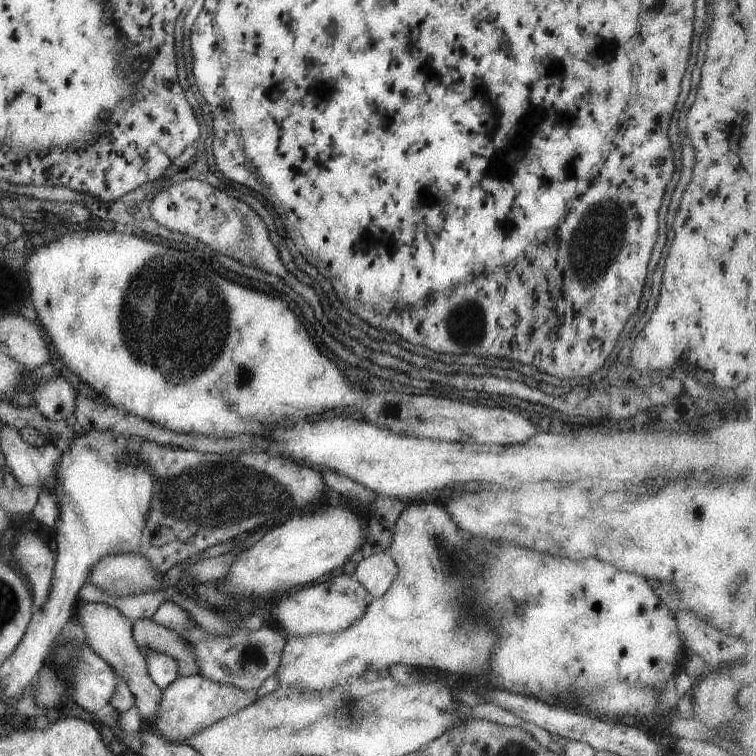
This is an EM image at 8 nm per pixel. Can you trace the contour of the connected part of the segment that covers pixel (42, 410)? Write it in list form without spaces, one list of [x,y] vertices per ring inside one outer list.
[[[55,372],[49,380],[36,383],[36,388],[30,394],[36,409],[47,421],[58,421],[74,412],[75,397],[79,395],[75,385],[65,382]]]

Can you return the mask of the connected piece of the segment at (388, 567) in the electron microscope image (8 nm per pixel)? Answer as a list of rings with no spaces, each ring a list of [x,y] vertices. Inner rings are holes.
[[[387,550],[367,556],[357,562],[351,578],[357,581],[372,598],[379,598],[391,584],[397,572],[396,564]]]

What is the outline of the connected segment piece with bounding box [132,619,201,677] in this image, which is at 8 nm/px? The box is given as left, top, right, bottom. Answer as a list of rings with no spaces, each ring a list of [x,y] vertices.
[[[136,619],[132,622],[132,637],[144,658],[148,653],[161,653],[175,660],[179,676],[198,674],[201,666],[196,665],[188,643],[167,627],[151,619]]]

